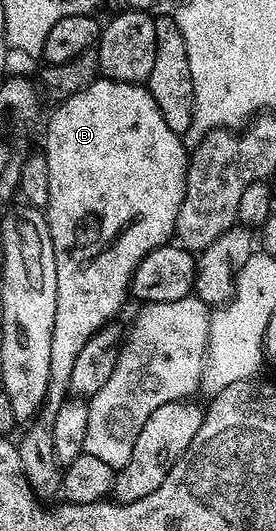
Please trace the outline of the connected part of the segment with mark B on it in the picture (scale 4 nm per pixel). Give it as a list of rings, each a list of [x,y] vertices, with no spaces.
[[[99,77],[89,83],[80,93],[68,97],[62,103],[53,108],[54,116],[46,127],[46,148],[44,154],[48,161],[48,205],[44,208],[46,224],[52,237],[52,249],[56,257],[56,321],[52,325],[52,366],[48,372],[48,393],[42,402],[42,408],[34,416],[32,422],[25,428],[22,439],[17,440],[20,453],[20,465],[24,469],[24,477],[28,485],[33,489],[39,500],[46,501],[49,495],[57,496],[62,489],[63,464],[56,457],[56,449],[52,445],[52,425],[56,421],[56,413],[60,413],[62,404],[68,398],[70,382],[72,381],[72,364],[80,349],[84,349],[88,337],[92,337],[101,327],[106,326],[115,318],[114,314],[122,307],[122,302],[128,299],[130,279],[134,276],[135,269],[148,252],[157,247],[165,247],[171,242],[174,235],[176,217],[180,213],[180,205],[184,201],[184,189],[186,188],[186,164],[188,162],[188,147],[183,136],[172,133],[164,121],[164,113],[156,105],[156,101],[150,95],[145,86],[136,83],[117,83],[114,79]]]

